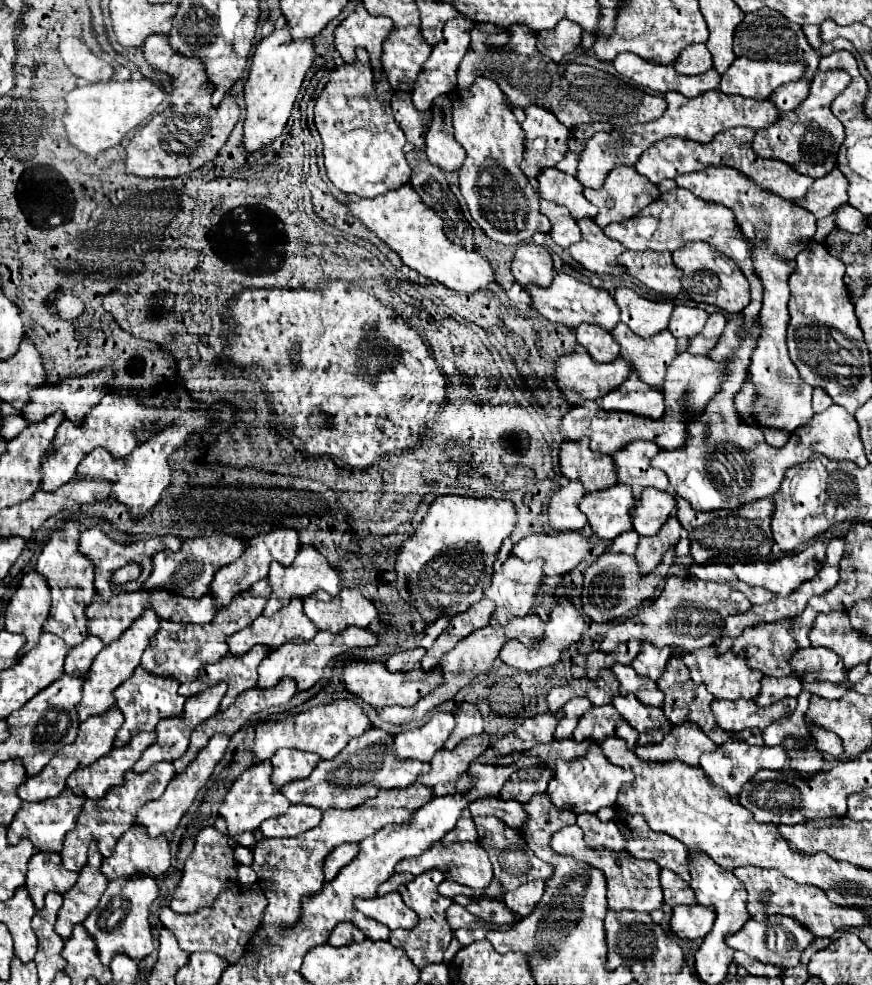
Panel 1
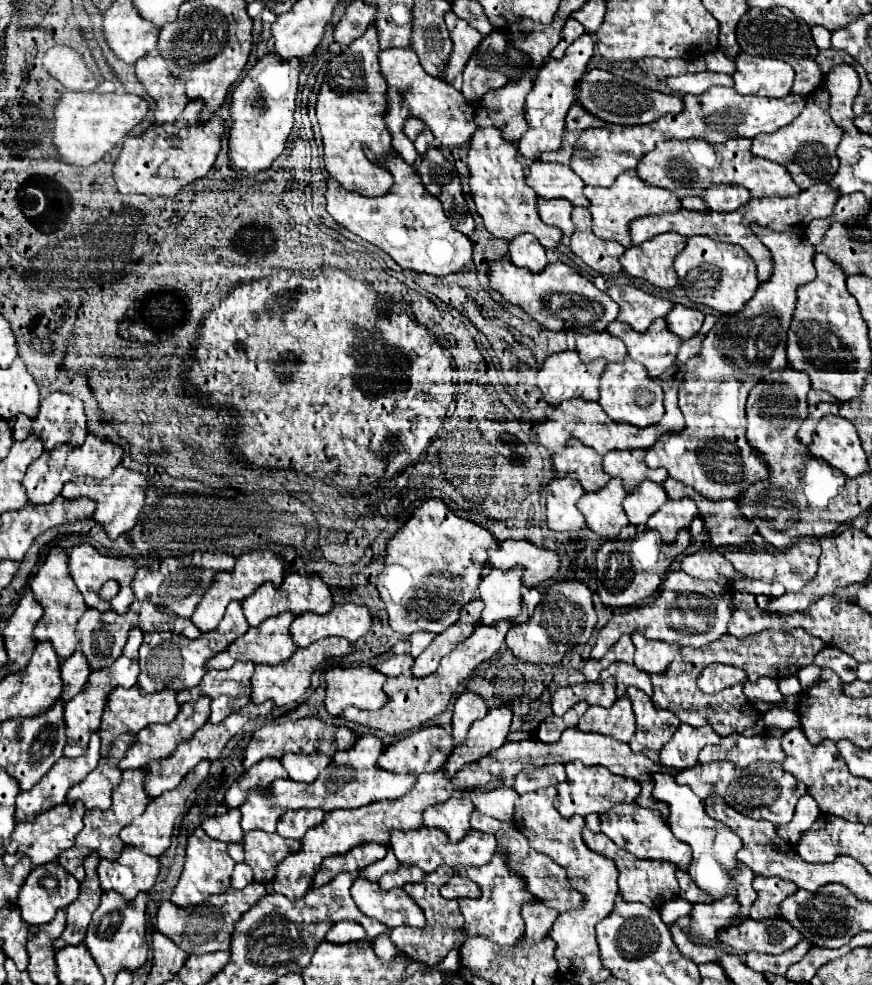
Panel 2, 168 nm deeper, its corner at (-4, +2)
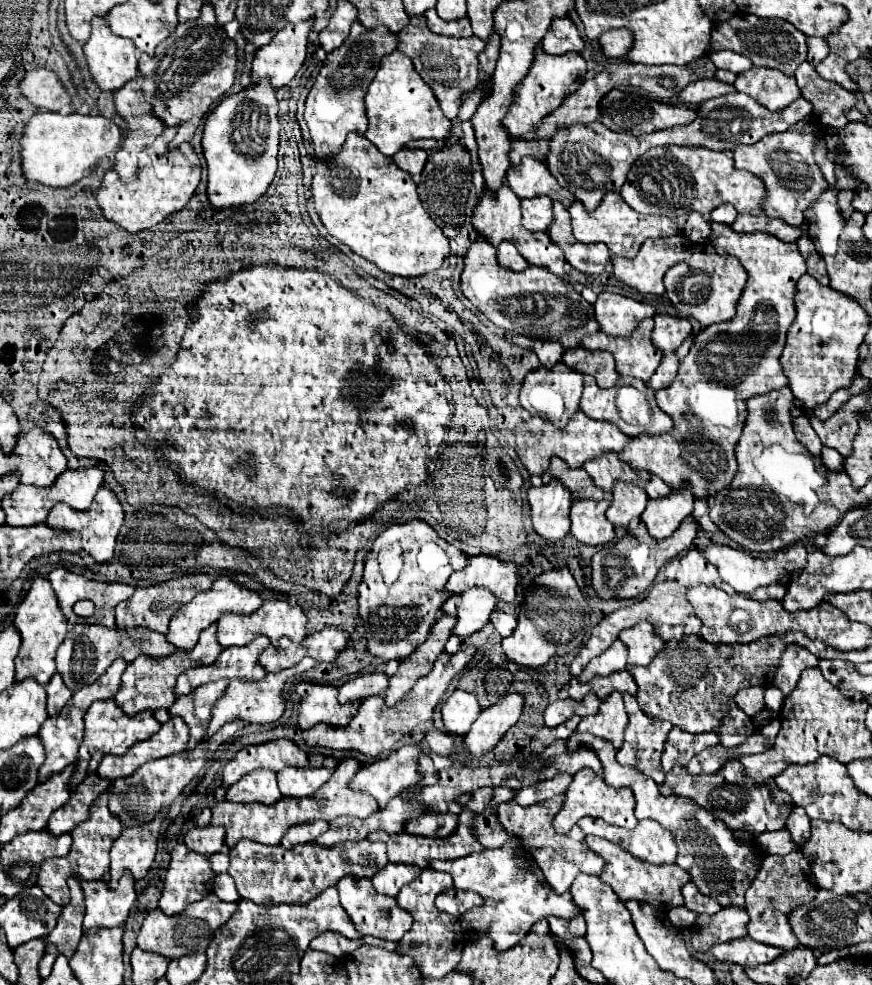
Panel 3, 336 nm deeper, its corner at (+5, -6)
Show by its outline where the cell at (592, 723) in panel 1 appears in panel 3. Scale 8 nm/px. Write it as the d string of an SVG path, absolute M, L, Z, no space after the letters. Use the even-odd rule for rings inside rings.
M612 692L606 700L602 700L600 710L596 714L582 718L582 722L578 724L578 732L590 732L620 748L624 742L626 724L628 724L628 714L624 710L622 694Z

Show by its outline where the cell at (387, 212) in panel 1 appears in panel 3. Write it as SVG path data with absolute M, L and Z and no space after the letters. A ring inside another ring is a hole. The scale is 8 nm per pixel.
M348 134L340 154L328 158L328 162L316 160L316 174L314 174L314 204L316 212L326 226L328 234L338 238L346 244L352 252L366 258L368 262L376 264L382 272L396 274L396 276L420 276L432 270L438 270L444 260L448 258L450 244L436 222L428 216L422 208L422 202L416 192L416 184L412 182L410 174L400 170L390 156L378 152L378 148L368 142L360 134Z

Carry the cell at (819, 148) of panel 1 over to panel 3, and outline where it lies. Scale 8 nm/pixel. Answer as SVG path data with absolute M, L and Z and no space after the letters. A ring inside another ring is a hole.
M802 120L782 134L770 134L752 146L736 146L734 166L746 168L756 174L766 186L764 214L770 218L780 218L790 226L804 224L804 212L820 194L828 188L818 164L814 162L814 142L816 142L816 120Z

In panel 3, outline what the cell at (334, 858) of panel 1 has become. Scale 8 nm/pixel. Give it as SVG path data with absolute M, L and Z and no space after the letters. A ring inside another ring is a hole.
M240 840L230 852L228 874L234 878L240 898L252 900L260 906L278 904L306 904L326 888L334 886L342 876L368 876L372 878L378 870L388 864L384 842L340 842L336 846L298 844L292 850L284 846L264 846L252 840Z

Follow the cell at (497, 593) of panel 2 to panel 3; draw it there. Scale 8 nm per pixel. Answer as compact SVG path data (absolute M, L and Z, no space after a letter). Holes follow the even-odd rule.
M468 588L460 594L460 602L456 606L456 626L452 634L458 638L466 638L478 632L484 624L488 624L490 614L494 612L496 598L482 588Z

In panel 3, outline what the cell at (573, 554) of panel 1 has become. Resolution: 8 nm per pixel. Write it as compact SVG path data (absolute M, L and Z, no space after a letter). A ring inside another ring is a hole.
M474 556L468 558L466 566L454 572L446 584L450 594L460 594L466 588L480 586L490 590L496 600L512 602L514 590L520 582L518 566L514 562L500 562L492 556Z

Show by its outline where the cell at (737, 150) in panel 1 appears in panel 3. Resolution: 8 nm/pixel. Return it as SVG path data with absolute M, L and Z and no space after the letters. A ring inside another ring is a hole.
M670 146L662 150L650 150L640 156L628 180L620 190L624 202L640 214L654 216L684 216L686 212L700 212L704 218L722 202L732 204L740 214L762 214L764 184L748 170L734 168L734 160L726 152L712 152L708 148Z

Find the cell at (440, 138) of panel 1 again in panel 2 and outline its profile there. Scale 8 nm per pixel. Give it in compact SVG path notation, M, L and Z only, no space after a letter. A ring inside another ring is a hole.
M385 50L379 54L379 64L381 72L387 78L389 84L389 108L387 108L387 126L393 134L393 146L395 151L409 164L413 165L419 157L414 143L410 141L403 132L405 120L414 116L421 118L433 132L433 136L439 140L441 150L457 150L467 144L471 134L475 132L475 122L473 122L473 106L465 100L465 96L449 86L443 80L437 80L429 76L421 64L419 58L413 50Z

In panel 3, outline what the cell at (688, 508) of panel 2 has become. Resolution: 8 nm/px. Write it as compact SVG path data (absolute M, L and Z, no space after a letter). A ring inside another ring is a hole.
M682 486L680 490L672 490L668 498L650 500L642 514L642 522L656 540L668 538L680 526L680 522L692 514L692 504L692 490L688 490L688 486Z

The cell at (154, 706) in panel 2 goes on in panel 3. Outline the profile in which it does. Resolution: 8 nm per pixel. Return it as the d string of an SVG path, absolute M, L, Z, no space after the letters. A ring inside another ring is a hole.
M104 700L104 702L92 702L92 706L88 708L88 714L84 716L86 722L86 730L84 730L84 742L80 744L78 750L78 762L76 762L76 770L72 774L72 790L84 780L84 772L88 768L88 760L90 756L100 750L104 754L114 754L114 756L124 756L128 752L130 746L134 746L136 742L148 740L152 738L152 734L156 734L156 730L160 730L160 722L154 720L152 712L140 712L136 716L126 716L122 714L122 710L116 706L114 700Z

